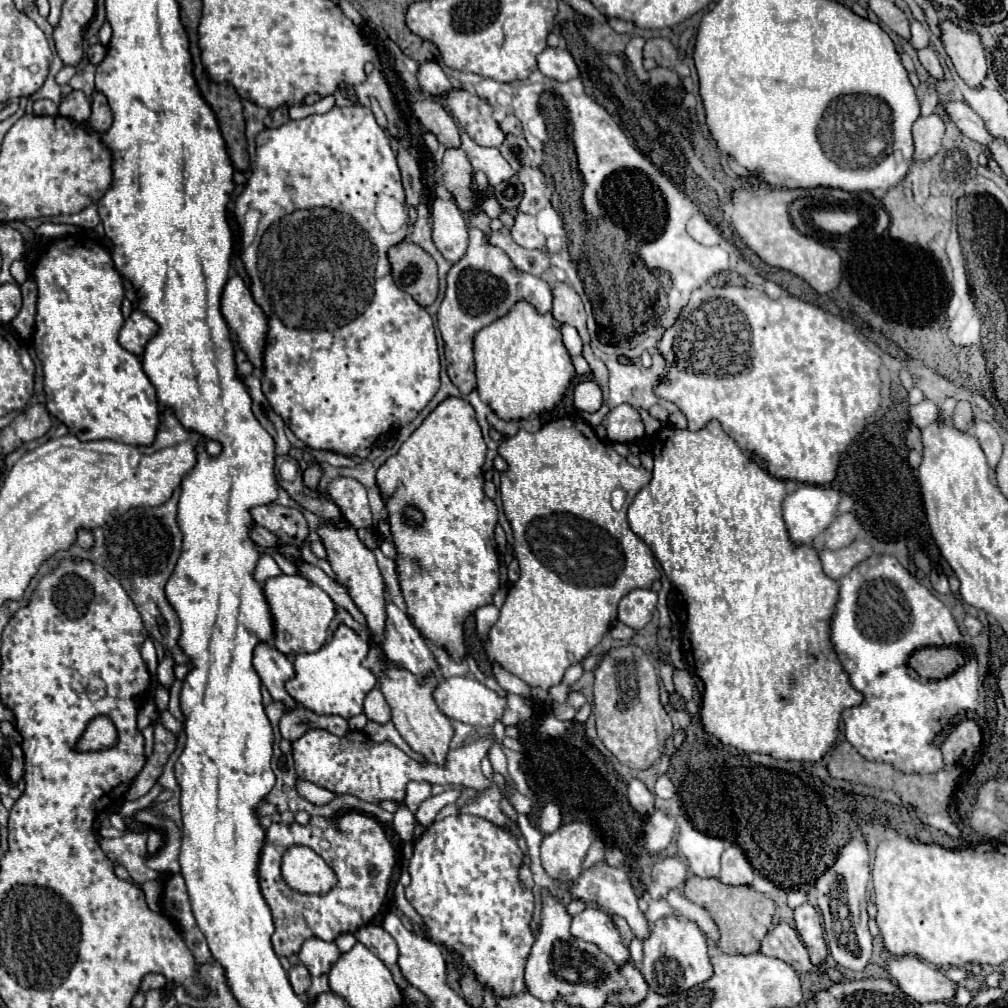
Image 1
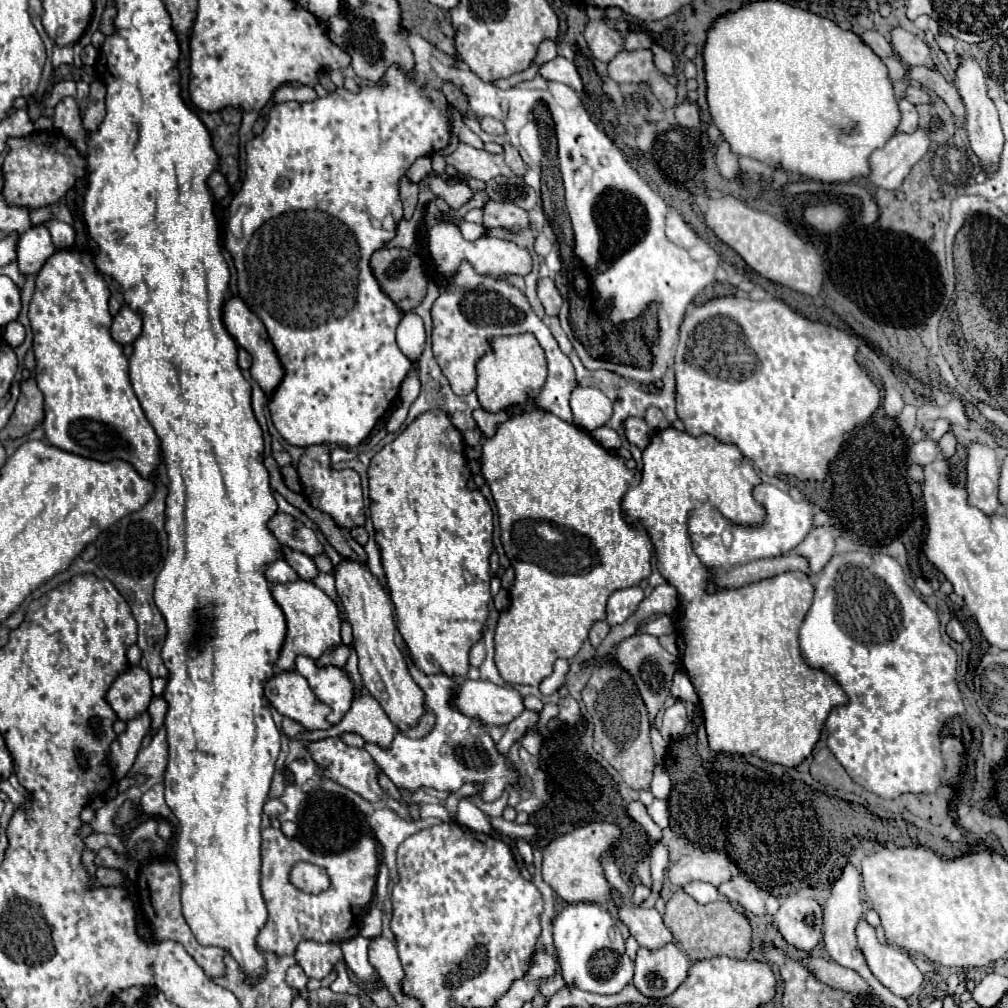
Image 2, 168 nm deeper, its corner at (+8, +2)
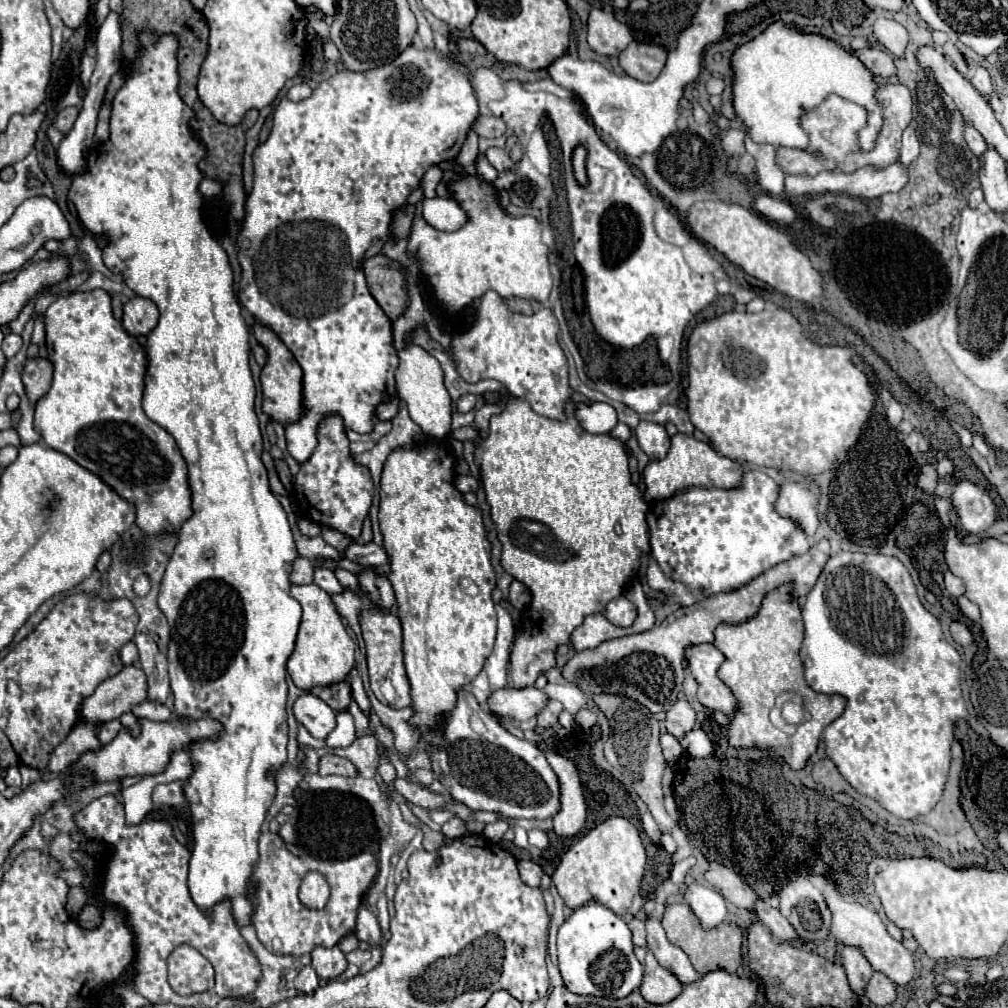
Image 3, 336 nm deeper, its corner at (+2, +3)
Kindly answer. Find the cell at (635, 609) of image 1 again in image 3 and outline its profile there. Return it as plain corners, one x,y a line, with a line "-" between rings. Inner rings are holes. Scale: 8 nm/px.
620,595
608,603
604,615
608,617
608,621
616,623
618,627
630,627
636,619
636,605
632,605
624,595

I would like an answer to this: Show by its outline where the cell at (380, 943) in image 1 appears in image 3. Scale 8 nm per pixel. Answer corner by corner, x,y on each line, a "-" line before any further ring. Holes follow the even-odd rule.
360,907
358,911
358,921
356,921
356,937
360,941
366,941
368,947
378,947
382,945
382,931
378,925
378,919
370,913
368,907

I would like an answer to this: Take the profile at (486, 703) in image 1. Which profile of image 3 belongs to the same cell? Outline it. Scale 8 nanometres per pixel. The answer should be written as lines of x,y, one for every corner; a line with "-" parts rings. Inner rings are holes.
502,687
490,693
488,707
498,717
510,717
516,721
526,721
530,717
536,717
538,711
546,705
544,691
536,687

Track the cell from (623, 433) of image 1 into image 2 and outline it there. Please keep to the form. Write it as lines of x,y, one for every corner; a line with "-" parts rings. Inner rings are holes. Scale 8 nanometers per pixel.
628,418
624,422
624,430
626,430
628,442
634,444
634,446
638,446
640,450
644,450
650,444
652,430
648,428
648,424
642,418

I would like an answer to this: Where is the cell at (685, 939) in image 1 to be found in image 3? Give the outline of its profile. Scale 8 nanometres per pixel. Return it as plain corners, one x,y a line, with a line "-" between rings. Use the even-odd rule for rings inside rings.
648,951
646,953
646,965
644,965
644,981
640,985
640,993
648,1003
668,1003
674,997
678,997
682,991
682,983
678,981
678,977
662,967
654,953

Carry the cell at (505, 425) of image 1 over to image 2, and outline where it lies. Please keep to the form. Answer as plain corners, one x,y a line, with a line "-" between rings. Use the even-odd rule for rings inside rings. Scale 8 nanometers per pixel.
484,408
474,410
472,416
474,416
480,432
482,432
486,438
492,438
494,432
496,432
496,426
502,424
502,422
508,418
506,412
488,412
488,410
484,410

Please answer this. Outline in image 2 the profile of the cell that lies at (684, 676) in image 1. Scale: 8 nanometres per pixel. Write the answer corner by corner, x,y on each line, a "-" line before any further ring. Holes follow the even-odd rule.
676,672
674,674
674,680
672,680
672,696
678,698
678,700
688,700
688,702
694,702
694,704
700,704
700,698
698,694
694,692
694,686
690,682
690,678
684,674
684,672

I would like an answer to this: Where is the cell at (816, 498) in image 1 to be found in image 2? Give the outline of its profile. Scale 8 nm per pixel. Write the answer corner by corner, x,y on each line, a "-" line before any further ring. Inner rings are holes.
760,482
752,488
752,496
766,510
762,526
742,526
724,518
714,506
702,504
688,514
688,534
692,548
700,562
710,570
718,572
730,566
746,564
758,558
776,558
792,552
812,528
812,506
808,502
796,502
792,496
772,484

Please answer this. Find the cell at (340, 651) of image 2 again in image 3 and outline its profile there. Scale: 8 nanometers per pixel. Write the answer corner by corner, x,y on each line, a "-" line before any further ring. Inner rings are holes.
344,679
344,681
338,681
338,683
326,685
326,687
322,687
322,691
318,693
318,697
320,697
322,701
326,701
334,711
346,709
348,703
350,703
350,681

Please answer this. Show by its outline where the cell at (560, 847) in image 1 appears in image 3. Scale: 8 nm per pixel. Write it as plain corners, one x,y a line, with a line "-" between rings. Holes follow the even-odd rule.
608,817
560,857
560,863
552,875
552,883
564,903
572,909
582,907
588,901
598,901
614,913
624,915
632,903
632,897
640,889
644,865
646,851
636,827
624,817

